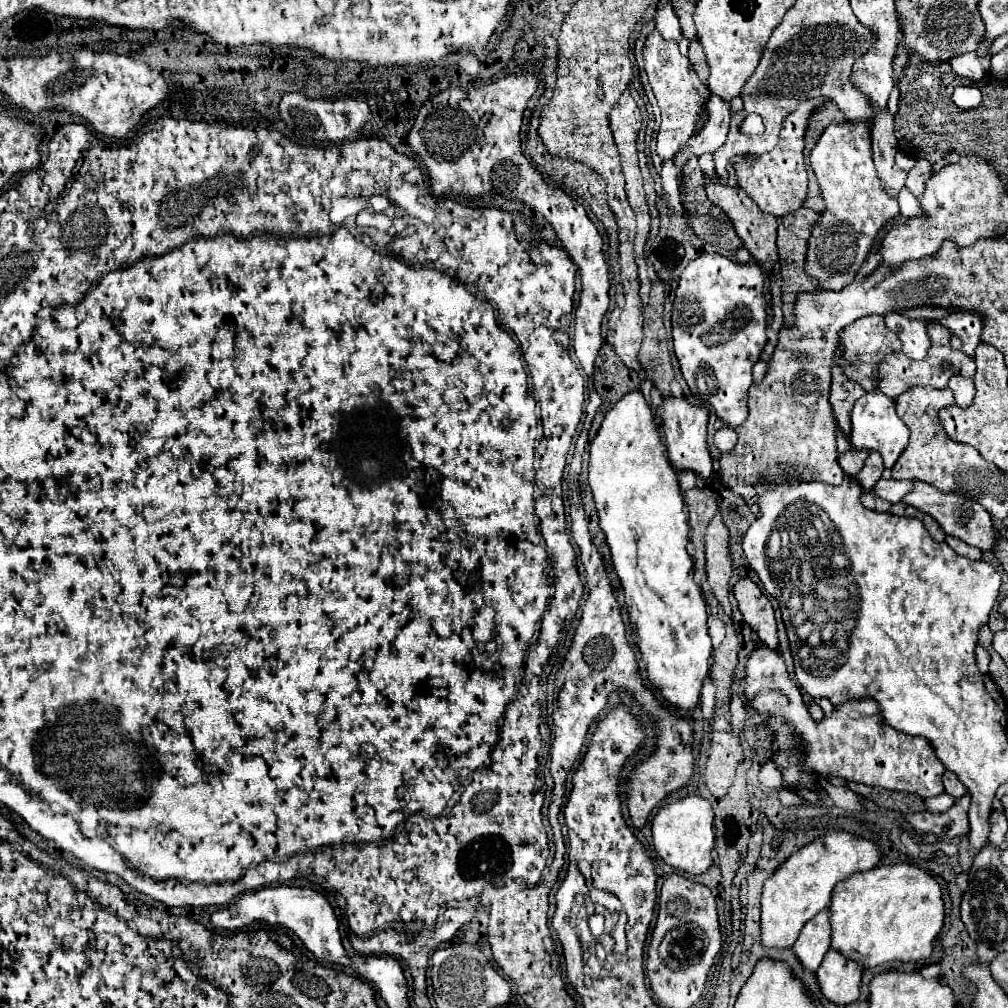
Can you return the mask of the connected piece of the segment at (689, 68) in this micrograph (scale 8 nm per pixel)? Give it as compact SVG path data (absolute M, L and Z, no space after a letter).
M655 29L643 47L645 71L649 77L649 85L655 93L655 99L661 109L661 129L657 133L657 153L661 159L671 159L677 155L679 147L691 137L697 119L709 99L709 89L697 79L697 73L687 57L679 53L675 41L667 41Z

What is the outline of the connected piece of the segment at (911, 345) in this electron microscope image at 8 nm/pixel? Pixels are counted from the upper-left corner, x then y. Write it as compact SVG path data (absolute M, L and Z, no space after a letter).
M887 315L885 323L891 331L895 331L903 343L903 353L911 359L925 359L927 347L931 347L931 339L923 333L923 321L907 319L901 315Z

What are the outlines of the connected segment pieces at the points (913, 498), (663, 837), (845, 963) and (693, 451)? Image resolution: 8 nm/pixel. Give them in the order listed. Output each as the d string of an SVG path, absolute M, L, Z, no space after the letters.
M913 481L915 487L913 491L907 495L907 499L903 499L903 503L913 505L925 513L929 513L933 519L937 519L937 523L943 527L943 531L947 535L953 535L973 547L979 547L981 551L993 551L995 547L995 529L993 529L993 521L991 515L973 499L965 499L959 497L955 493L943 493L923 481Z
M693 795L661 807L653 819L653 845L667 865L691 875L705 873L713 863L711 851L715 847L711 805L703 797Z
M829 949L821 967L817 969L817 979L823 995L837 1003L849 1005L859 997L863 967L859 967L853 959L839 955L835 949Z
M665 397L661 407L657 409L663 425L663 439L667 447L667 457L673 469L677 471L693 471L703 479L711 479L713 475L713 465L711 465L711 453L707 449L707 421L709 421L709 411L705 407L691 405L685 399L677 397Z

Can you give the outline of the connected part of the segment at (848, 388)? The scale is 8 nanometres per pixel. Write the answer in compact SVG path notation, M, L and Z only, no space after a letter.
M841 349L835 351L835 365L833 365L833 381L831 381L829 401L831 401L831 407L835 411L837 425L841 427L841 431L847 437L847 431L851 431L851 407L865 391L863 391L863 387L859 387L857 383L849 381L843 375L839 361L841 361Z

